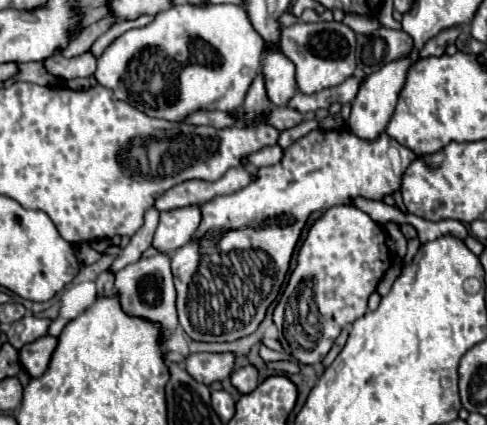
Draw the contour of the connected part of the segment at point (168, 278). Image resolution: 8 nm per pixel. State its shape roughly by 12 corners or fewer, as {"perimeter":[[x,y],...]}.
{"perimeter":[[158,252],[116,272],[132,316],[178,324],[170,256]]}

